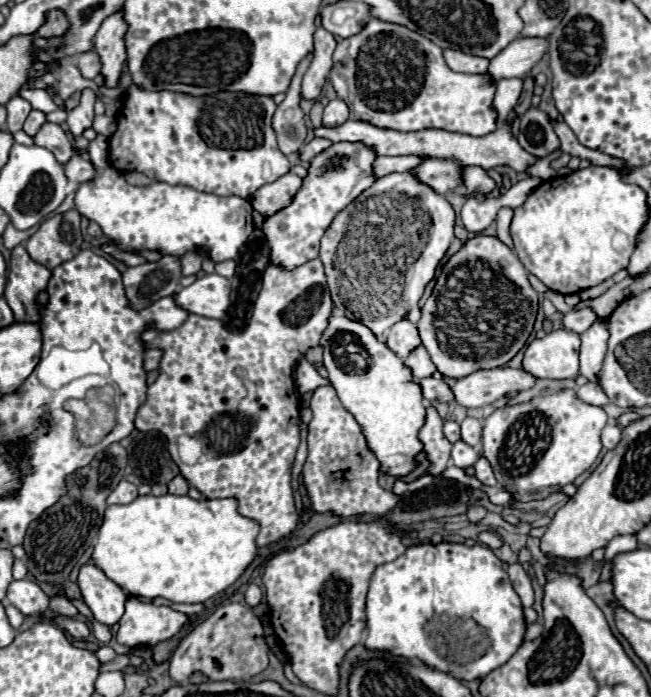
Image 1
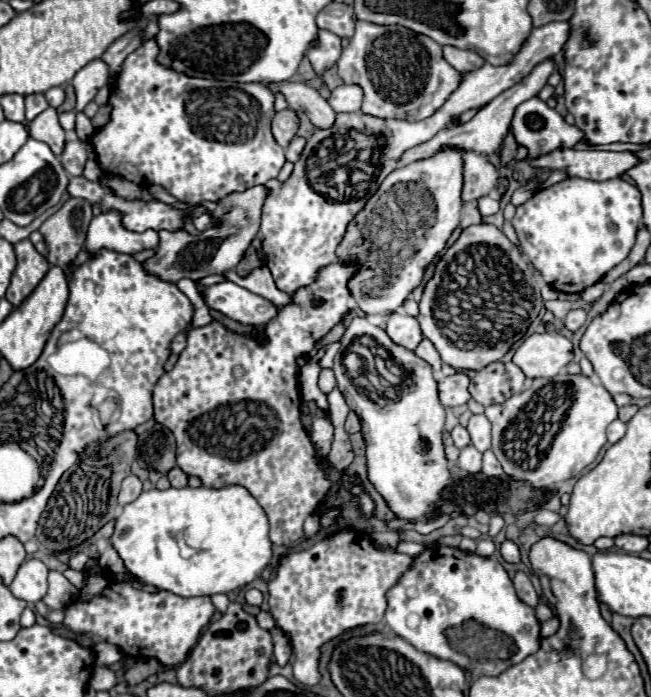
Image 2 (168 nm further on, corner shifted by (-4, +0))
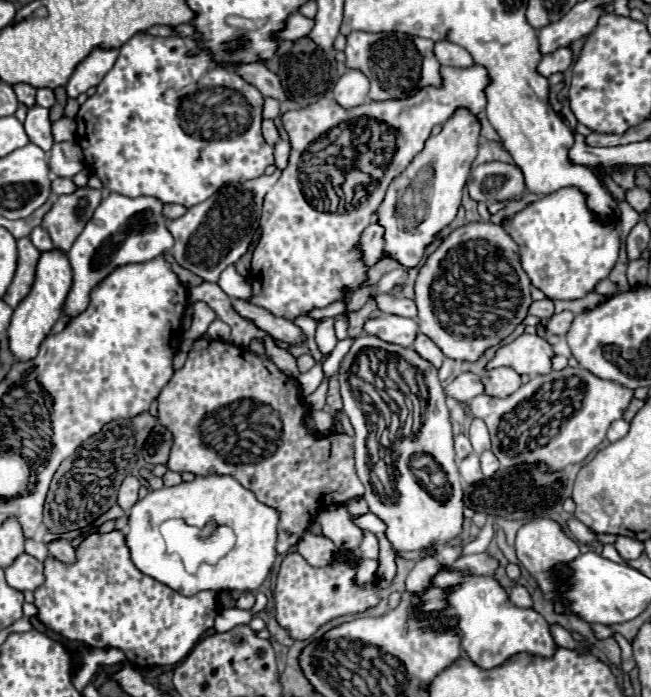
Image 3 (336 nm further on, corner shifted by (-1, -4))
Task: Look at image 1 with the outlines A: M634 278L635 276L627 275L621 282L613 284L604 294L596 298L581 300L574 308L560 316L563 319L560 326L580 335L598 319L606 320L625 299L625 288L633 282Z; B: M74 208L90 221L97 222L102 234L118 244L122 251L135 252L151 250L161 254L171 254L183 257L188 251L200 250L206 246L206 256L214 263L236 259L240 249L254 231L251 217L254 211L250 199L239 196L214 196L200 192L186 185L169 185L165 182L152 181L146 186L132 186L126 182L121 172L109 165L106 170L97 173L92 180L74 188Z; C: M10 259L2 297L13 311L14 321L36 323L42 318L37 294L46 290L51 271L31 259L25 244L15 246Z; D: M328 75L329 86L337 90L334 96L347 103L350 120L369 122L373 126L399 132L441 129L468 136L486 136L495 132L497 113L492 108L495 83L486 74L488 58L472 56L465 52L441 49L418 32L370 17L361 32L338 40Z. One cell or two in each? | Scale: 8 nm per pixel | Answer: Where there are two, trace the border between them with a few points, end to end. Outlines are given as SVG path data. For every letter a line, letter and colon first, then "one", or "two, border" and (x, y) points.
A: two, border (573, 308), (581, 309), (588, 307), (598, 318)
B: one
C: one
D: two, border (444, 50), (442, 52), (444, 61), (454, 71), (485, 74)

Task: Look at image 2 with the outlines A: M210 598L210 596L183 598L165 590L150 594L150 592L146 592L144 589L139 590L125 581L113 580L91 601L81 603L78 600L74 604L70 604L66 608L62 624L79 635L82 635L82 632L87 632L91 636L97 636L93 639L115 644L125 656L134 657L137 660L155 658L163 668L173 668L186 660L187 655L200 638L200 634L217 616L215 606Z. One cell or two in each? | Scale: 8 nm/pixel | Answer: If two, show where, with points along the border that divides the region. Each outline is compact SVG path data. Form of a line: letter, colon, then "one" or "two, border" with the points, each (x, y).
A: one

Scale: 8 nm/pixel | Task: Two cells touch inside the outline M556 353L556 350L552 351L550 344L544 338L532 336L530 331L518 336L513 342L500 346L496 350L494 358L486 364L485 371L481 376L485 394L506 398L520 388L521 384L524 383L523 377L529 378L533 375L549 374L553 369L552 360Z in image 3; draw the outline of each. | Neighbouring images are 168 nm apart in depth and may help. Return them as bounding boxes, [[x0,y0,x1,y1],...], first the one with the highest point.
[[485,331,556,378],[481,367,524,398]]

